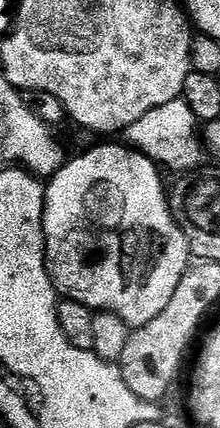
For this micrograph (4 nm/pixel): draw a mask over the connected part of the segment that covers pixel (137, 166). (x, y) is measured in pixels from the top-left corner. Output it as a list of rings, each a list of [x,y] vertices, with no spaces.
[[[104,144],[86,151],[84,154],[76,157],[72,161],[69,159],[66,163],[63,163],[62,168],[54,174],[54,177],[49,179],[49,182],[46,186],[45,212],[42,213],[42,231],[44,232],[44,240],[46,241],[46,264],[50,267],[50,279],[54,281],[54,288],[58,291],[59,295],[61,295],[63,299],[84,304],[88,309],[95,312],[100,310],[112,312],[116,316],[120,316],[120,320],[128,328],[137,328],[143,326],[144,324],[148,324],[148,320],[156,320],[156,316],[160,316],[160,312],[164,312],[164,307],[168,305],[168,300],[172,300],[172,296],[176,293],[176,288],[180,284],[180,280],[184,276],[184,272],[190,269],[192,265],[192,255],[190,253],[190,245],[188,244],[188,240],[184,236],[184,232],[176,224],[174,213],[170,210],[168,192],[165,184],[164,186],[162,184],[162,178],[159,173],[161,173],[161,171],[159,170],[157,163],[151,161],[151,159],[147,157],[146,154],[143,154],[143,152],[139,149],[130,147],[126,144],[123,144],[123,146],[120,144]]]

